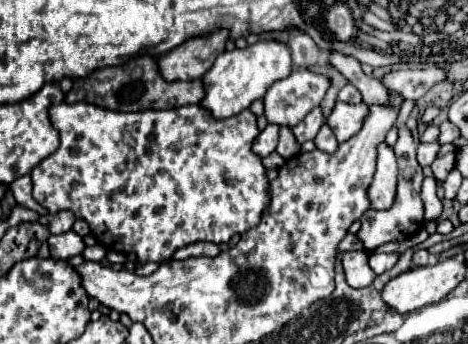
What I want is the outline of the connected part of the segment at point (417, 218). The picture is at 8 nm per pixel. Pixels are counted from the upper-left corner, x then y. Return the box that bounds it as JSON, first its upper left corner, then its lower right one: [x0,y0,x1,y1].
[357,127,423,251]

